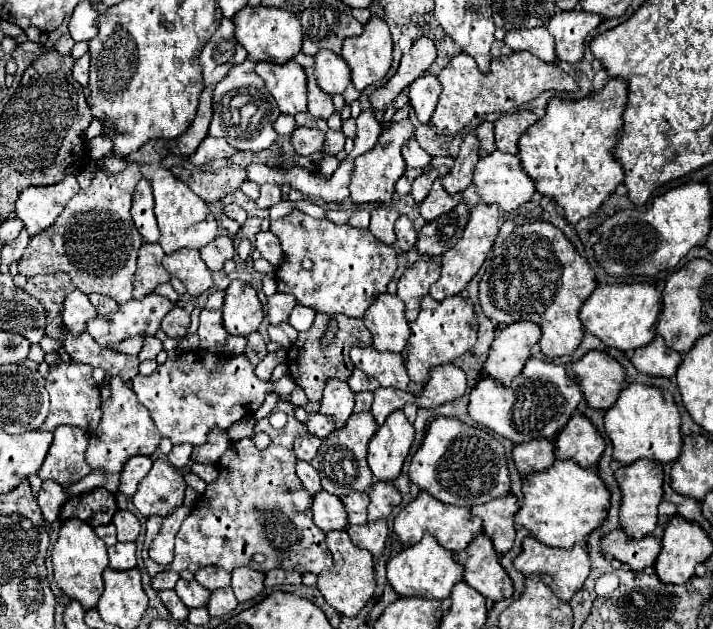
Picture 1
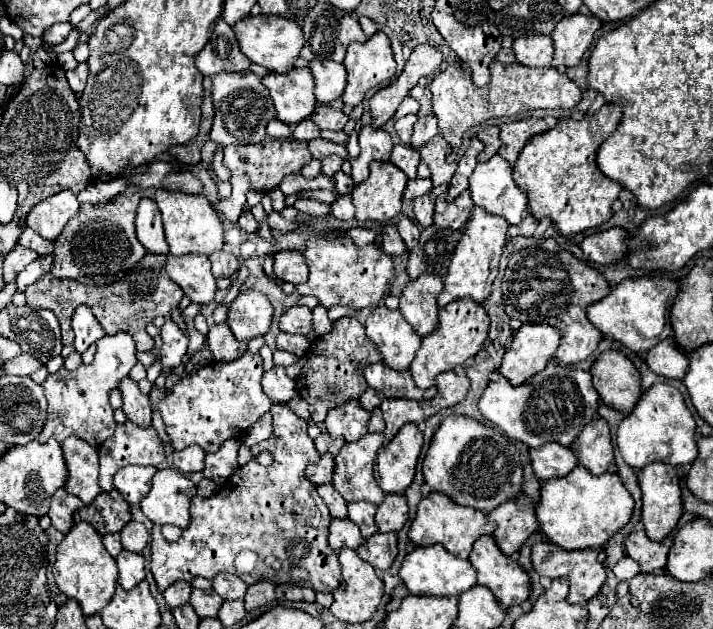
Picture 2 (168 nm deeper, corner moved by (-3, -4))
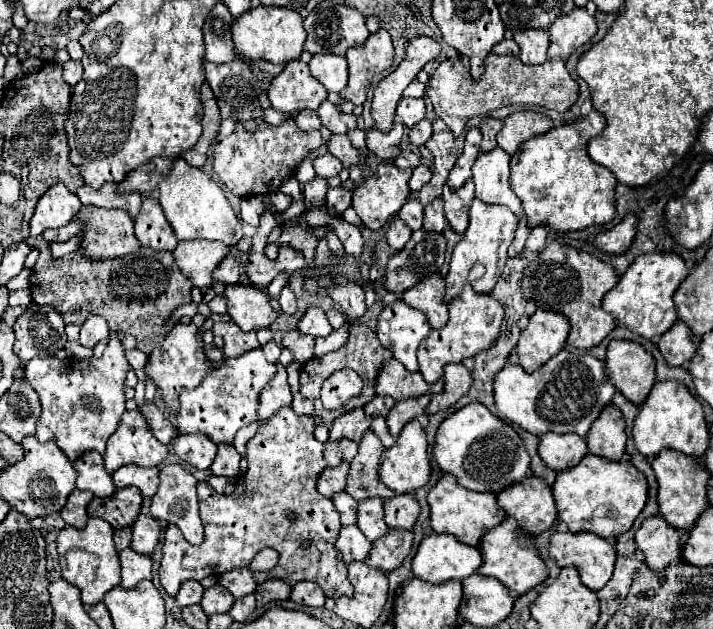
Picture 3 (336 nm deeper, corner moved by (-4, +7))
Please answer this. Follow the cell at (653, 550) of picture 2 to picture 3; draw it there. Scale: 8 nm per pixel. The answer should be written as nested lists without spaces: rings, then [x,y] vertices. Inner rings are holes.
[[[654,516],[642,522],[642,528],[636,532],[636,544],[644,552],[646,564],[654,572],[662,572],[666,566],[682,560],[682,548],[688,534],[690,530],[678,530],[660,516]]]

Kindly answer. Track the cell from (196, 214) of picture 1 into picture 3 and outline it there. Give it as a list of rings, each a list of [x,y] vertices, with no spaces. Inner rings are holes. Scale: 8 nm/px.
[[[176,158],[172,162],[172,168],[168,176],[158,186],[160,192],[160,204],[164,208],[164,216],[174,228],[174,234],[178,240],[220,240],[226,246],[236,246],[242,238],[242,224],[238,216],[234,214],[230,202],[226,200],[220,186],[204,174],[200,168],[194,168],[186,164],[186,160]],[[214,226],[214,228],[210,228]]]

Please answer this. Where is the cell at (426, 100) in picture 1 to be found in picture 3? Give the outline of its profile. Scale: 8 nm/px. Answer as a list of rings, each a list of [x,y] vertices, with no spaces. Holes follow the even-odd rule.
[[[424,118],[418,126],[414,126],[414,128],[408,132],[410,142],[416,144],[416,146],[424,146],[430,136],[432,136],[432,124],[430,124],[426,118]]]

